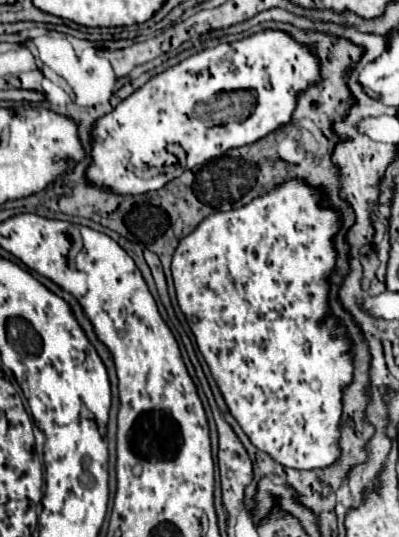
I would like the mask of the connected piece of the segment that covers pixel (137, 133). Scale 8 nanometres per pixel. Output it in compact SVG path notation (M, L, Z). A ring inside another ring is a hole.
M263 31L255 33L243 41L235 41L231 45L221 43L213 49L205 49L197 55L187 57L185 61L165 69L163 73L151 77L143 87L123 99L111 113L99 117L93 125L93 141L91 141L91 163L85 171L85 179L107 191L115 191L117 195L141 195L147 191L157 191L167 185L171 179L179 177L185 169L201 165L209 159L221 157L229 149L243 147L255 143L277 127L285 125L291 119L295 109L297 93L307 89L309 85L319 81L317 73L317 57L309 53L307 47L297 45L287 33L281 31ZM219 91L257 91L259 99L253 113L241 123L225 123L225 125L205 125L197 117L193 117L193 107L201 99L209 99L211 93Z

